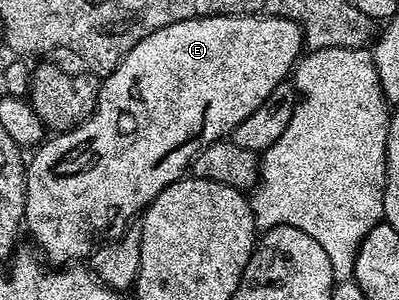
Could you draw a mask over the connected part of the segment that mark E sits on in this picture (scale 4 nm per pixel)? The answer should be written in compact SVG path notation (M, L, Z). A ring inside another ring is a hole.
M211 16L210 18L192 18L183 20L179 24L171 24L167 28L159 28L151 32L151 36L143 36L135 48L123 56L123 60L112 72L104 75L101 82L101 90L97 94L97 107L93 109L93 115L83 124L79 124L73 130L54 133L46 137L40 146L32 151L33 159L28 159L25 167L25 220L24 229L29 230L32 245L43 255L46 263L61 268L66 264L77 264L80 260L88 259L89 255L97 249L99 243L112 242L114 238L120 238L131 223L173 182L178 182L182 176L192 167L197 153L207 148L213 142L228 139L238 124L247 120L279 83L290 77L291 71L296 67L303 54L303 39L301 29L297 22L286 18L240 18L239 16Z

